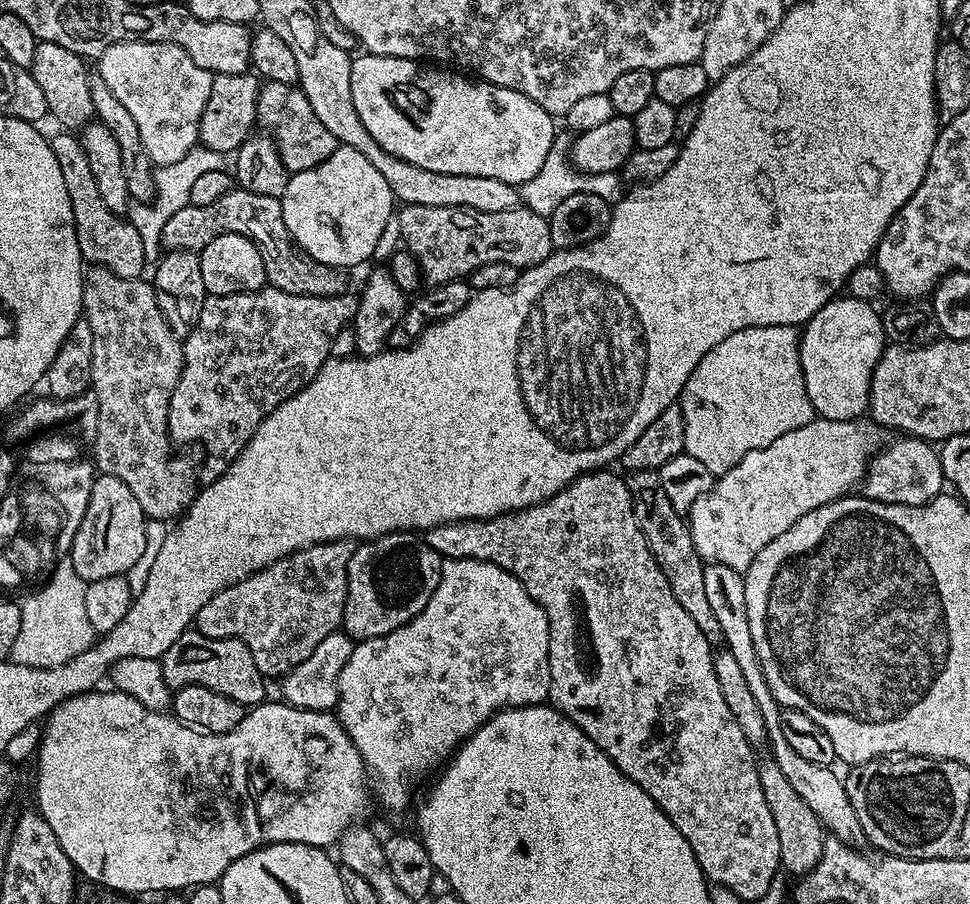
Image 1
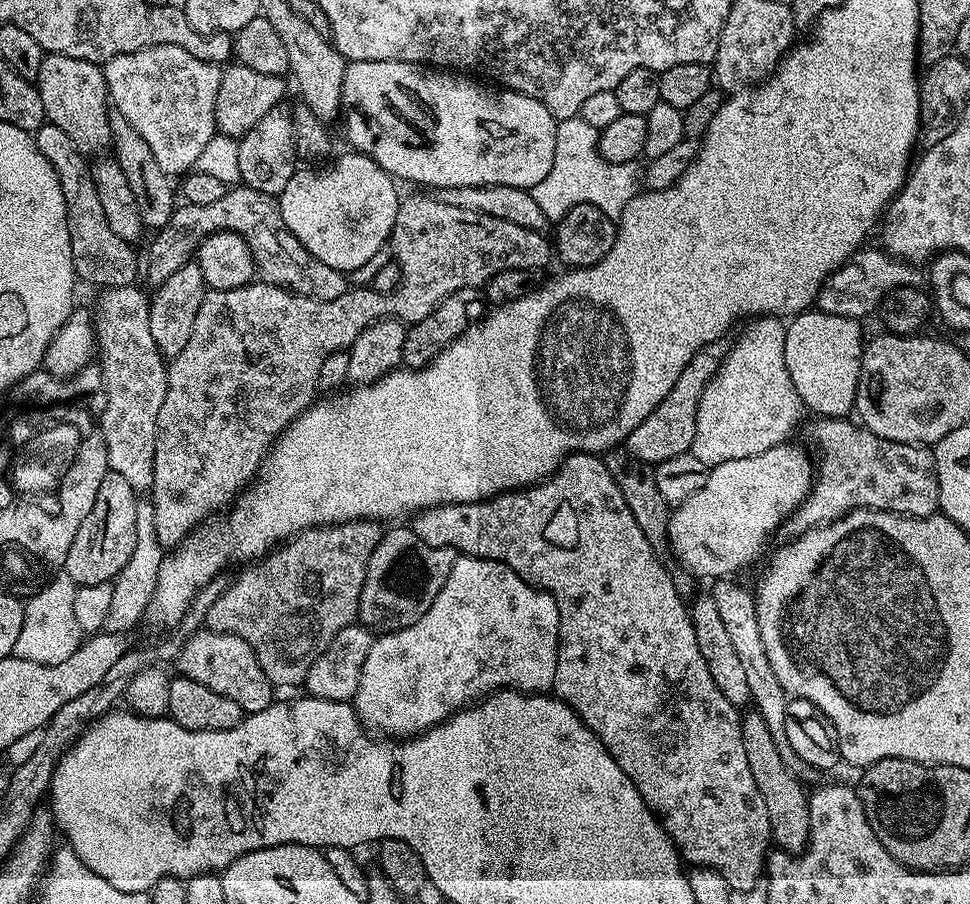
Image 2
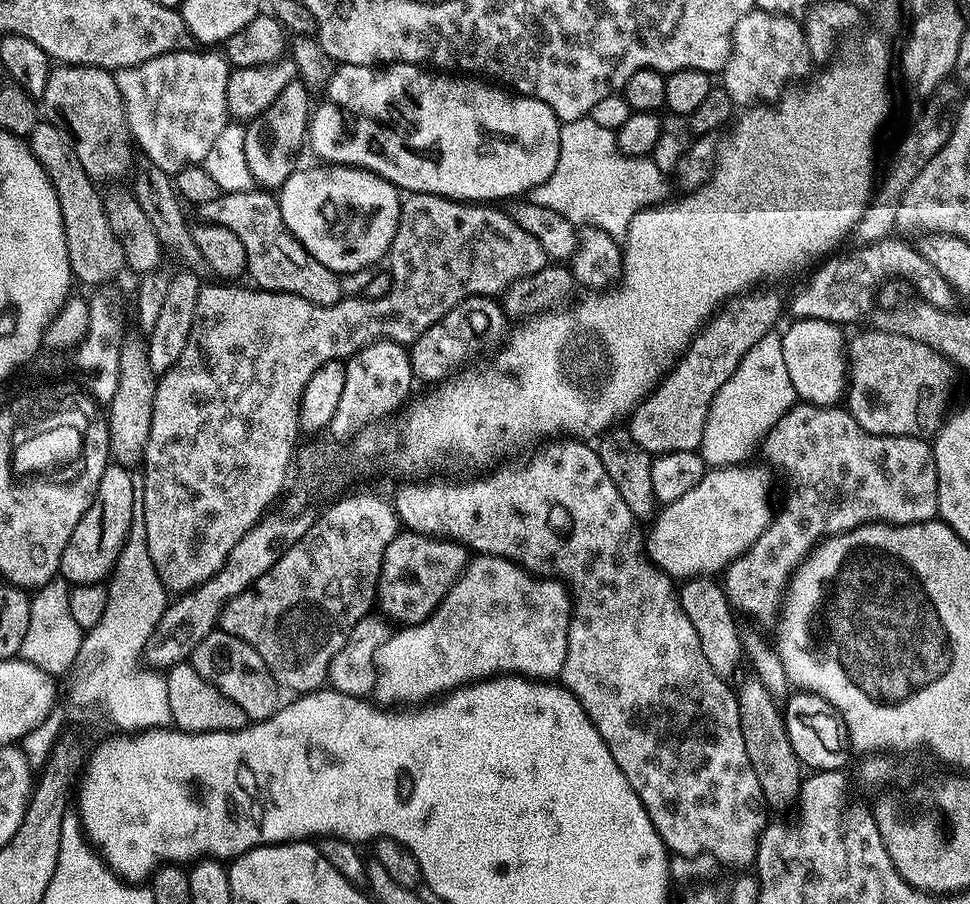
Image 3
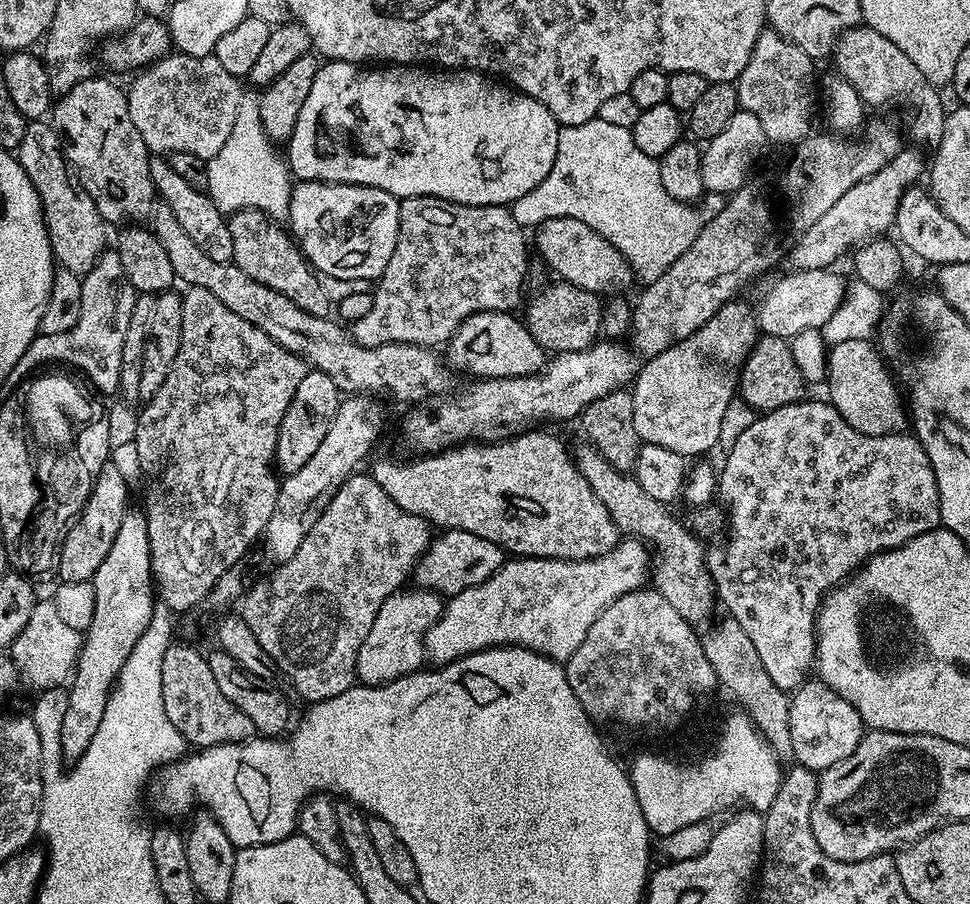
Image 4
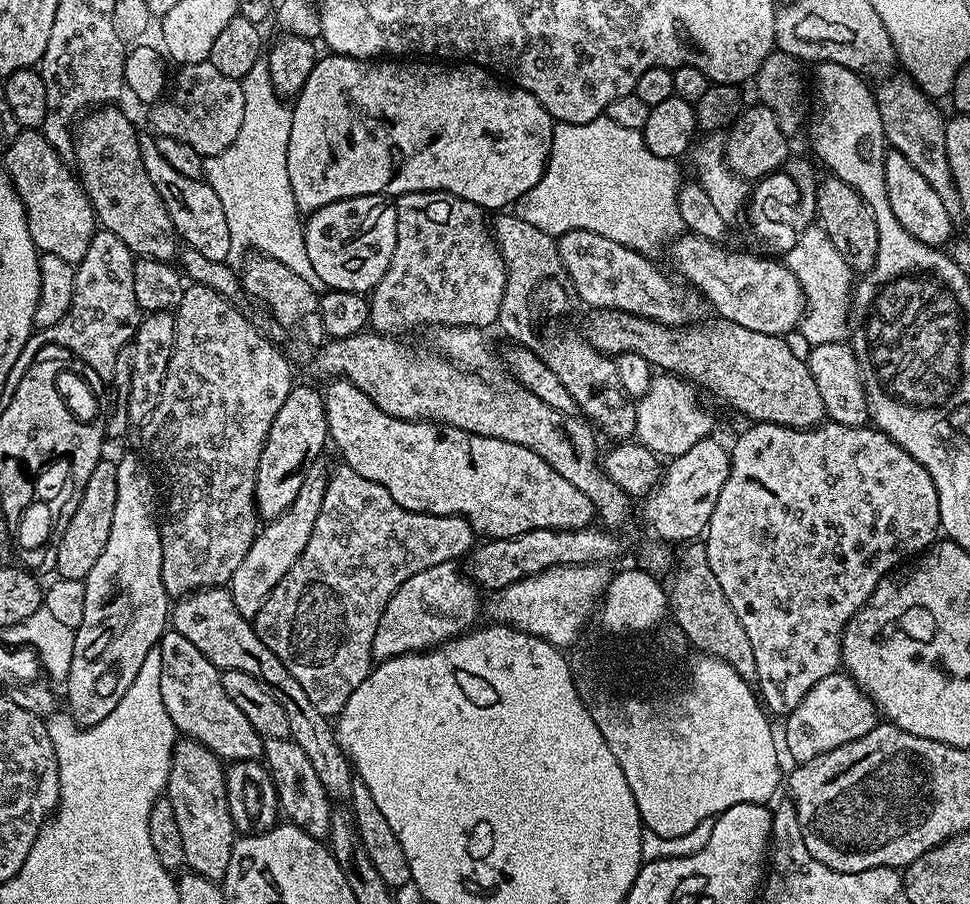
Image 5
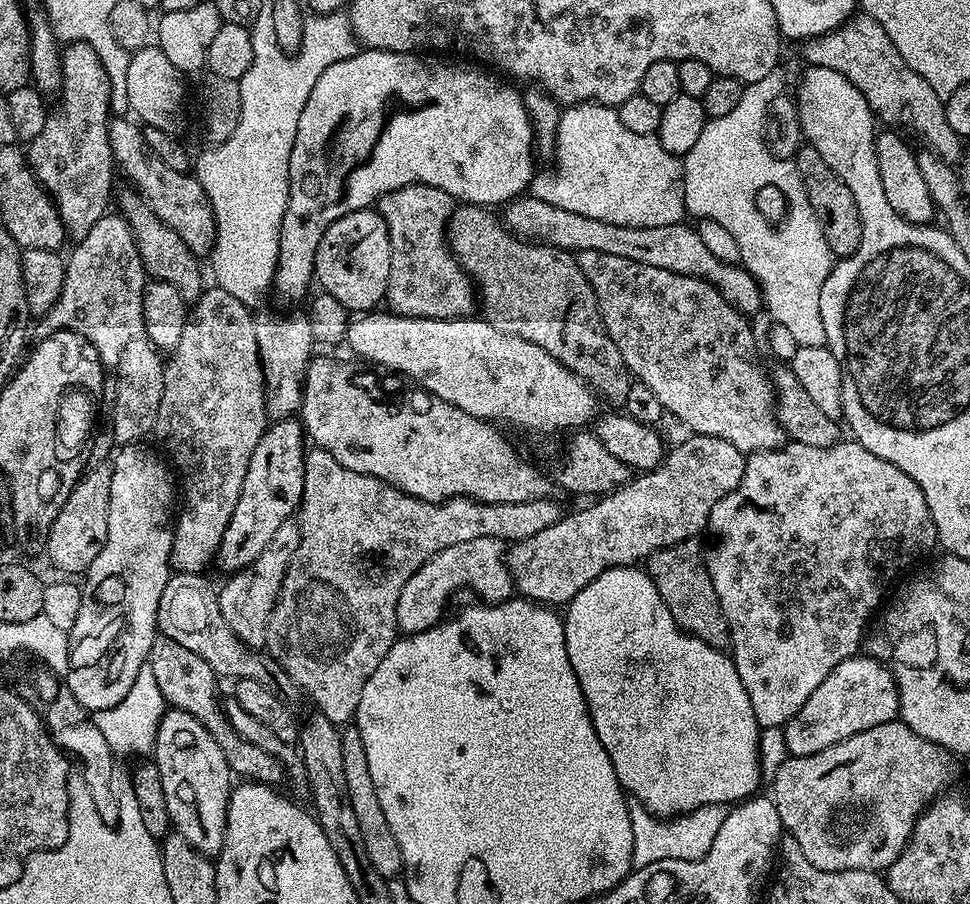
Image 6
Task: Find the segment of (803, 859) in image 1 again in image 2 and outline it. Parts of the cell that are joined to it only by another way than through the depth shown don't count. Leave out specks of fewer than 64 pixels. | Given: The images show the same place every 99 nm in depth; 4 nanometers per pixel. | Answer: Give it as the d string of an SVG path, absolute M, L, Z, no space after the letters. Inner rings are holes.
M752 716L743 717L742 742L746 746L746 758L750 761L750 774L754 774L762 802L766 802L766 814L770 814L772 839L779 851L799 854L807 848L810 838L809 793L804 792L805 785L789 770L786 762L782 762L782 754L778 754L778 746L774 746L774 734L770 734L770 726Z

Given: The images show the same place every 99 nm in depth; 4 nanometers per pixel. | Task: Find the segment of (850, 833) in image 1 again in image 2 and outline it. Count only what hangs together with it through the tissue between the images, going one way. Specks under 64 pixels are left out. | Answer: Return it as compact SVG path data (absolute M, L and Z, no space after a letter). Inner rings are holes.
M720 578L710 588L710 594L718 605L722 622L726 625L726 634L730 634L734 650L738 653L738 659L742 661L742 667L746 669L746 679L750 685L752 704L758 713L759 719L766 726L770 726L770 734L774 734L774 746L778 746L778 754L782 754L782 762L802 782L808 782L814 776L814 770L798 754L794 754L794 746L790 746L790 738L786 738L786 706L790 699L785 692L782 682L778 682L774 674L774 666L770 666L770 658L766 656L766 646L762 646L762 630L758 630L758 610L756 609L755 595L747 592L740 584L735 584L735 579Z

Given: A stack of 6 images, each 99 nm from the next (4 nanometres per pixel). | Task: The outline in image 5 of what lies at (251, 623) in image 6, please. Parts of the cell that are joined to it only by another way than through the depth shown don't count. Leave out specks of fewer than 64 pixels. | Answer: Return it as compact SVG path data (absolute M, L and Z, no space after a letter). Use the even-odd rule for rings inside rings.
M317 462L312 465L308 472L306 482L302 482L302 490L298 490L298 498L290 502L290 506L278 518L267 521L257 531L256 541L246 550L246 558L234 570L231 580L226 587L228 593L234 598L234 606L238 608L238 614L242 614L250 621L255 621L258 610L266 606L266 598L286 578L286 570L298 562L302 550L306 550L306 542L310 542L310 534L314 534L314 522L318 522L318 510L322 510L322 498L326 494L328 476L323 463Z

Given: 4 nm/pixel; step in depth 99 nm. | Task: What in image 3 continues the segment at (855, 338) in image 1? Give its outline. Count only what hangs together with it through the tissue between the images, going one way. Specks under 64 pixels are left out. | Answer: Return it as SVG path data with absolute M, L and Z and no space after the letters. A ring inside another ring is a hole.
M795 319L792 324L781 335L782 358L785 359L786 370L790 374L791 382L794 383L797 397L803 403L824 407L837 405L844 396L844 342L843 339L840 340L841 327L824 319Z

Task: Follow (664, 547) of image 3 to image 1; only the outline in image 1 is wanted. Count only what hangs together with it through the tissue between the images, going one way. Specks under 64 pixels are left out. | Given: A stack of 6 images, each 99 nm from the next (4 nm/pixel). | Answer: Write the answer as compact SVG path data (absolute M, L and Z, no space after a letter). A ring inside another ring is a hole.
M814 418L806 426L774 438L770 446L747 452L686 513L688 530L701 560L730 566L730 570L741 574L747 572L766 542L786 534L798 518L817 506L849 495L855 489L852 487L863 481L872 457L884 447L884 436L885 429L868 418Z

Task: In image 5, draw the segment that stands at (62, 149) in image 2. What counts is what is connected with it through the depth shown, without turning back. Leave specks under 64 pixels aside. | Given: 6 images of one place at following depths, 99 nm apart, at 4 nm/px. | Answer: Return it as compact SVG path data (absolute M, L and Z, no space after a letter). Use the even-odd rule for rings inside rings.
M26 128L20 131L3 149L2 166L8 171L8 177L12 179L12 184L16 187L16 193L20 196L22 206L26 210L26 222L30 226L30 238L34 238L34 246L37 252L55 254L57 258L63 258L65 262L70 262L74 266L86 258L86 250L90 250L90 242L98 231L98 221L96 212L92 208L92 203L88 200L88 195L84 193L84 185L80 183L77 175L67 168L65 157L60 156L46 142L43 131L35 128Z

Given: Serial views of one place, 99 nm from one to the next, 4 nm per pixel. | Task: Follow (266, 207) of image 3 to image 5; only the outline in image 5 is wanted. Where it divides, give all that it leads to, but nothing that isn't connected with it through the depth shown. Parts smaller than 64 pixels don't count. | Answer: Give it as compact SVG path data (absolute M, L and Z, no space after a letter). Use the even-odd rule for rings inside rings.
M252 254L244 262L244 276L242 272L243 291L247 295L249 292L250 295L264 300L265 306L272 311L273 318L294 339L319 345L325 339L326 333L323 328L322 314L320 313L320 296L314 285L306 282L306 278L298 278L298 274L294 274L294 270L290 270L290 266L286 266L269 256Z

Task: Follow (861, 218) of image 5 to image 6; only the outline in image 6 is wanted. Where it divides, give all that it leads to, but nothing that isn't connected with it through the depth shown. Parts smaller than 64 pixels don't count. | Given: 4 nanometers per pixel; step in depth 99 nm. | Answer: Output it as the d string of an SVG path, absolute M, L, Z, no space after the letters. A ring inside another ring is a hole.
M811 146L801 147L794 157L798 174L802 174L802 186L806 186L806 198L810 198L810 206L814 206L814 214L818 214L818 226L822 226L822 234L826 234L826 242L830 246L833 257L852 256L858 250L858 242L862 242L862 222L858 214L858 205L854 203L854 194L850 194L850 186L842 182L829 164L822 159L822 154Z

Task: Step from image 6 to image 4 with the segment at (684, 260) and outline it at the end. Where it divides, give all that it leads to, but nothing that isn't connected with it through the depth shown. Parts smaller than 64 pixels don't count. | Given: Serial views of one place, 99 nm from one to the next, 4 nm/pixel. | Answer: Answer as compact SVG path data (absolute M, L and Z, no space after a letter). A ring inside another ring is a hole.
M815 268L814 270L806 270L805 272L797 272L795 270L787 273L781 280L776 280L764 292L764 297L760 300L760 308L758 304L758 326L765 336L782 336L791 338L811 328L823 329L826 322L830 322L830 318L834 314L834 310L840 308L840 303L844 300L846 291L846 280L836 273L832 268Z

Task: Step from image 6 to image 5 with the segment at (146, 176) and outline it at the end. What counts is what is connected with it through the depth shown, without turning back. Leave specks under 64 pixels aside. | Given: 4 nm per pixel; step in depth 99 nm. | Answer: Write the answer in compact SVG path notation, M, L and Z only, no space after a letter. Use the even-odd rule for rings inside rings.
M152 134L140 136L140 153L146 166L146 174L150 174L150 182L154 182L154 190L158 190L158 198L166 206L166 214L170 214L170 222L176 228L176 235L187 247L198 250L210 258L210 262L225 262L232 256L230 242L230 225L226 222L226 210L222 210L222 202L218 194L205 179L185 178L173 170L162 158L156 145L156 136Z

